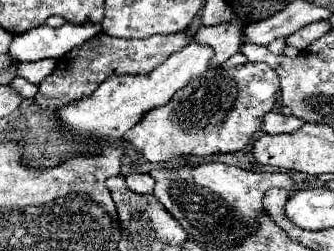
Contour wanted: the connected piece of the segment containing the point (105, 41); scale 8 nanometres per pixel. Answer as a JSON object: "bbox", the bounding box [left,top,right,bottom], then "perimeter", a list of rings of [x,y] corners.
{"bbox":[35,34,189,110],"perimeter":[[[97,34],[89,42],[73,48],[69,54],[57,60],[57,68],[39,84],[35,94],[35,104],[41,108],[57,110],[63,104],[73,100],[91,96],[93,90],[109,76],[109,74],[147,74],[159,62],[165,62],[173,52],[183,48],[189,42],[185,34],[169,34],[169,36],[153,36],[147,40],[121,40],[109,38],[107,34]]]}

